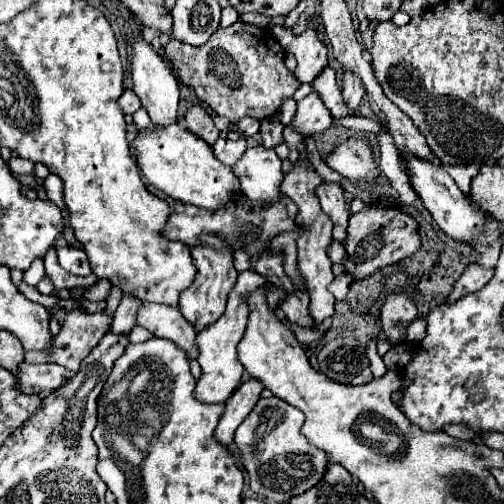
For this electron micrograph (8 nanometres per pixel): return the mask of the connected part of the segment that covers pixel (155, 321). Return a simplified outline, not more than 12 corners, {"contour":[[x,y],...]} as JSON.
{"contour":[[141,303],[137,325],[197,357],[195,331],[179,307]]}

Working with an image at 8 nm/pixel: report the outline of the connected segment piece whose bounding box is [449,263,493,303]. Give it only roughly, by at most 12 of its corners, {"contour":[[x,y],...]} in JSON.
{"contour":[[471,263],[457,279],[449,301],[475,293],[493,277],[493,269]]}

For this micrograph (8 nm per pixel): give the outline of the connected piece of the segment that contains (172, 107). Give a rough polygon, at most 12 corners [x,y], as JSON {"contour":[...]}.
{"contour":[[133,45],[133,91],[157,129],[177,123],[179,85],[153,47]]}

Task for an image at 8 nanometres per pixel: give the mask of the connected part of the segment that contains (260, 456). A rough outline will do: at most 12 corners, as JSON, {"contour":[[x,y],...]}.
{"contour":[[259,399],[235,445],[253,493],[289,501],[329,457],[303,437],[305,415]]}

